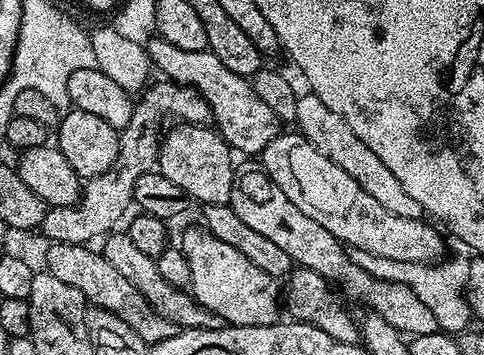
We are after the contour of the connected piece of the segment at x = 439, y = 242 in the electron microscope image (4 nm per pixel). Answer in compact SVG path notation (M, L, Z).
M335 182L331 200L295 200L293 205L321 226L325 226L347 248L366 250L369 254L377 254L377 258L393 258L393 262L433 264L444 259L444 233L434 223L423 218L401 218L385 210L385 206L381 206L381 202L373 198L373 194L365 194L365 190L361 190L359 185L355 188L355 194L357 198L349 200L345 184Z

